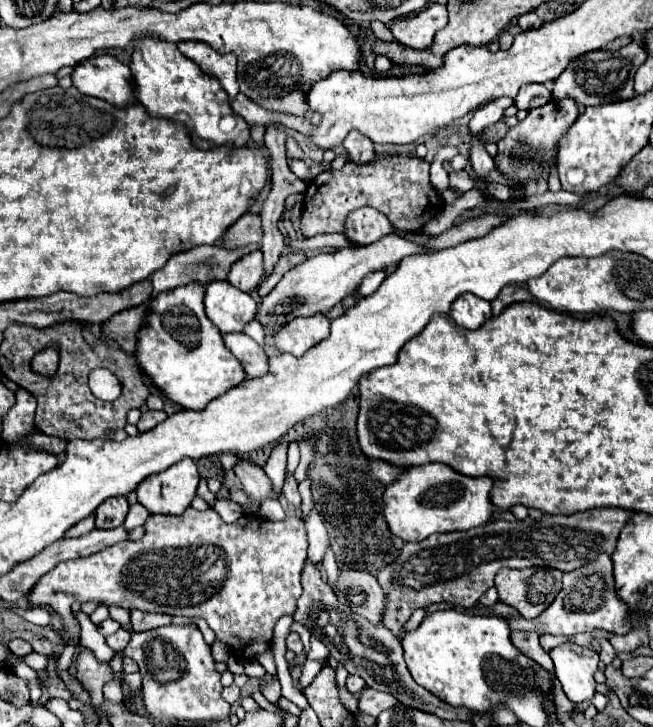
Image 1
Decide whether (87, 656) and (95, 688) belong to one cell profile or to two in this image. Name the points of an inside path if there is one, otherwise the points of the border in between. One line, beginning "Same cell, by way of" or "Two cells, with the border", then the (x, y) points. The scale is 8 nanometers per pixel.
Same cell, by way of (92, 679)

